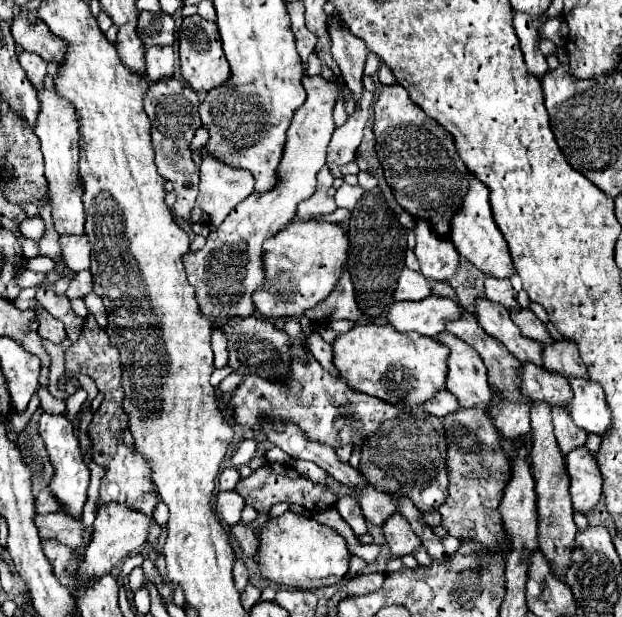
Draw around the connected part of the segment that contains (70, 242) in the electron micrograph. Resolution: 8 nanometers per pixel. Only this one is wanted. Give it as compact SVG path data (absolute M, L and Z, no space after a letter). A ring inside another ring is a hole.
M59 237L61 243L61 259L71 271L89 269L89 241L87 237Z

